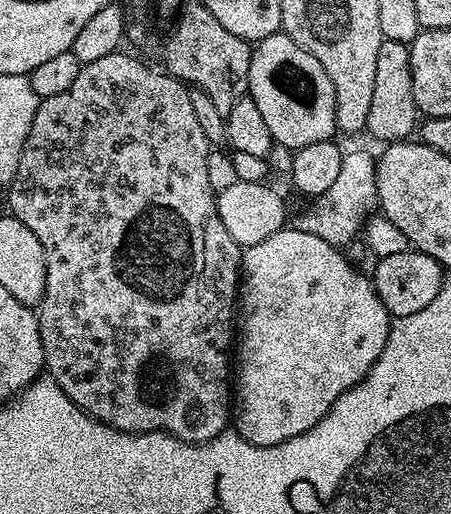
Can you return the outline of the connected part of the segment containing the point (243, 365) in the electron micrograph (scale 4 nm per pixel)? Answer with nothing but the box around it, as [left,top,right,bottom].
[235,227,391,447]

